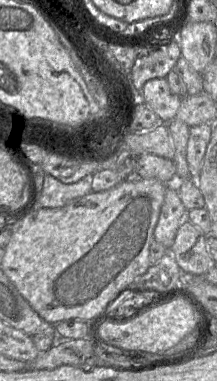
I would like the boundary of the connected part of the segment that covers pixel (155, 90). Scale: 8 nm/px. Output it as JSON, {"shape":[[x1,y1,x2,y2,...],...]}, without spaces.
{"shape":[[166,78,151,79,142,88,142,100,163,123,176,118,181,99,171,92]]}

